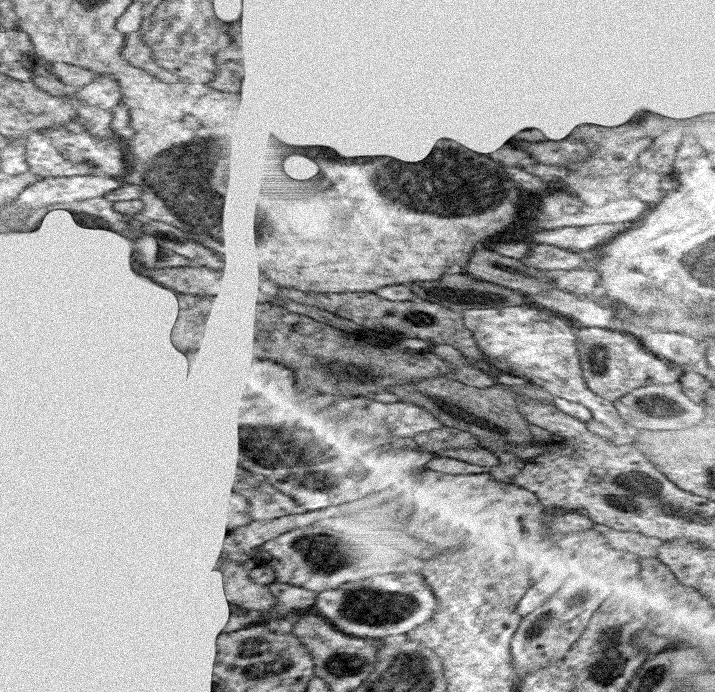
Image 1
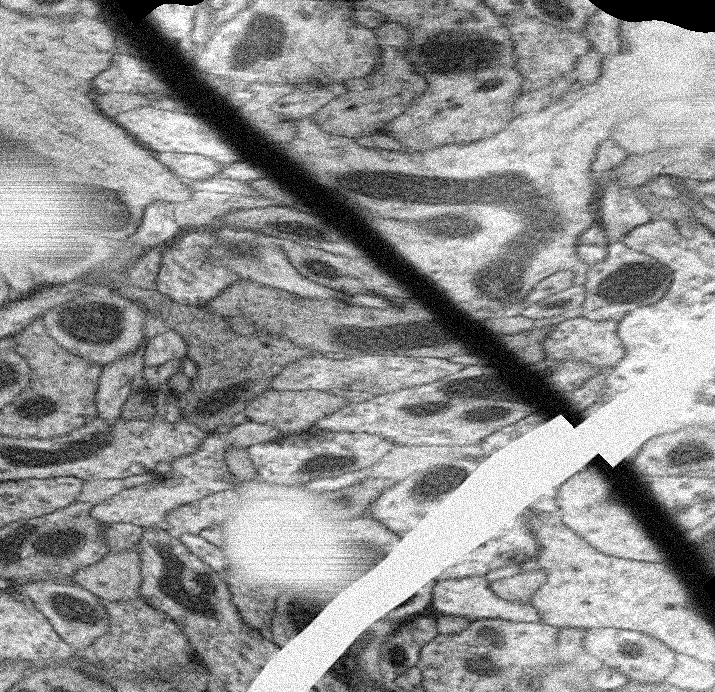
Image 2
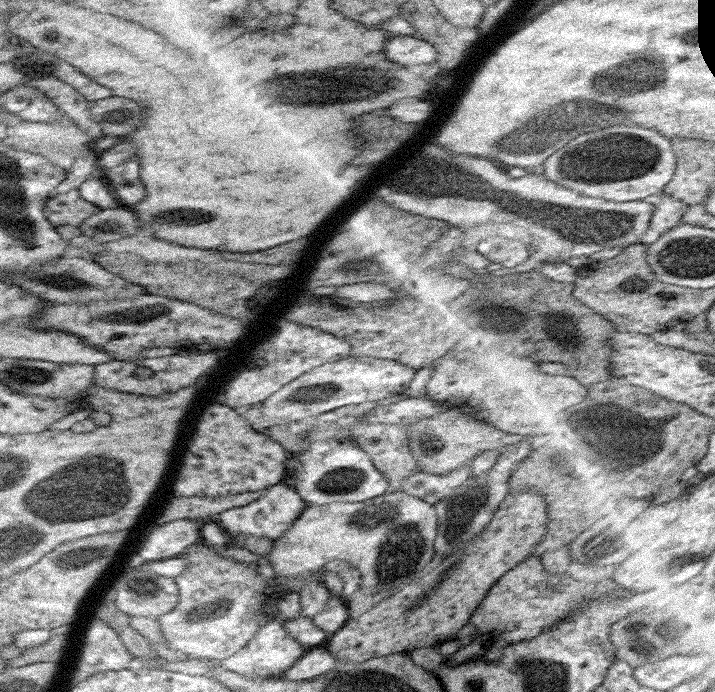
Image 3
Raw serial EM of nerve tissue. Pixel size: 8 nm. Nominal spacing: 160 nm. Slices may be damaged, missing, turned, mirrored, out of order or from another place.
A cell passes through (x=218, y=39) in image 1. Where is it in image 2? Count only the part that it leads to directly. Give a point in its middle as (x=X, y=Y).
(x=542, y=53)

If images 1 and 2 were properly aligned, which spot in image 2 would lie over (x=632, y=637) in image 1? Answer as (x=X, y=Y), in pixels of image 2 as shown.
(x=94, y=570)

